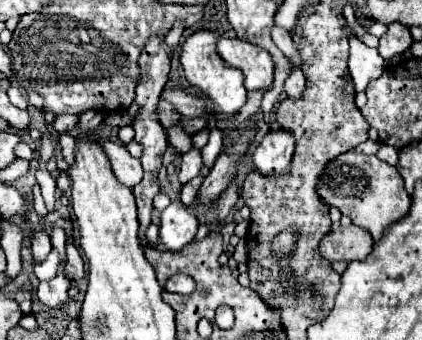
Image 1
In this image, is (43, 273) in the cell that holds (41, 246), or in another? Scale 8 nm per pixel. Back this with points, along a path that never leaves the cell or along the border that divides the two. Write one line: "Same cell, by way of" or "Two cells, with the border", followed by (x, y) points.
Two cells, with the border (34, 262), (43, 263), (53, 248)

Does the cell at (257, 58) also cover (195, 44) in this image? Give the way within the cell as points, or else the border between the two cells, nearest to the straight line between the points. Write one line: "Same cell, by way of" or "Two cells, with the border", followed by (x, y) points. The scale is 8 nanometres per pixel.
Two cells, with the border (219, 36), (217, 40), (218, 55), (224, 60), (226, 65), (242, 71), (245, 77), (247, 92)

